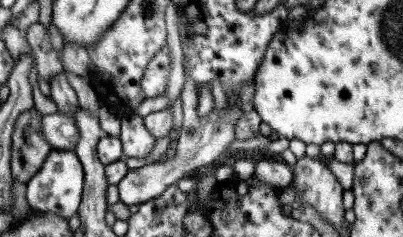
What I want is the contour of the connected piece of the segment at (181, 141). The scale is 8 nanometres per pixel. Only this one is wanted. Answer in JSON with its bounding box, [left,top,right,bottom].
[116,63,254,206]

